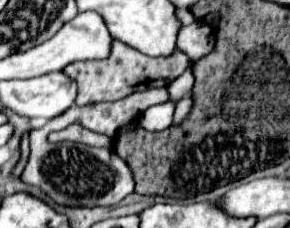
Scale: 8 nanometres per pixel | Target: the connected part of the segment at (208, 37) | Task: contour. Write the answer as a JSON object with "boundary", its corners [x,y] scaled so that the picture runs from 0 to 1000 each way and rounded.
{"boundary":[[[686,92],[624,118],[610,145],[610,206],[652,241],[652,276],[714,241],[734,215],[734,127]]]}

